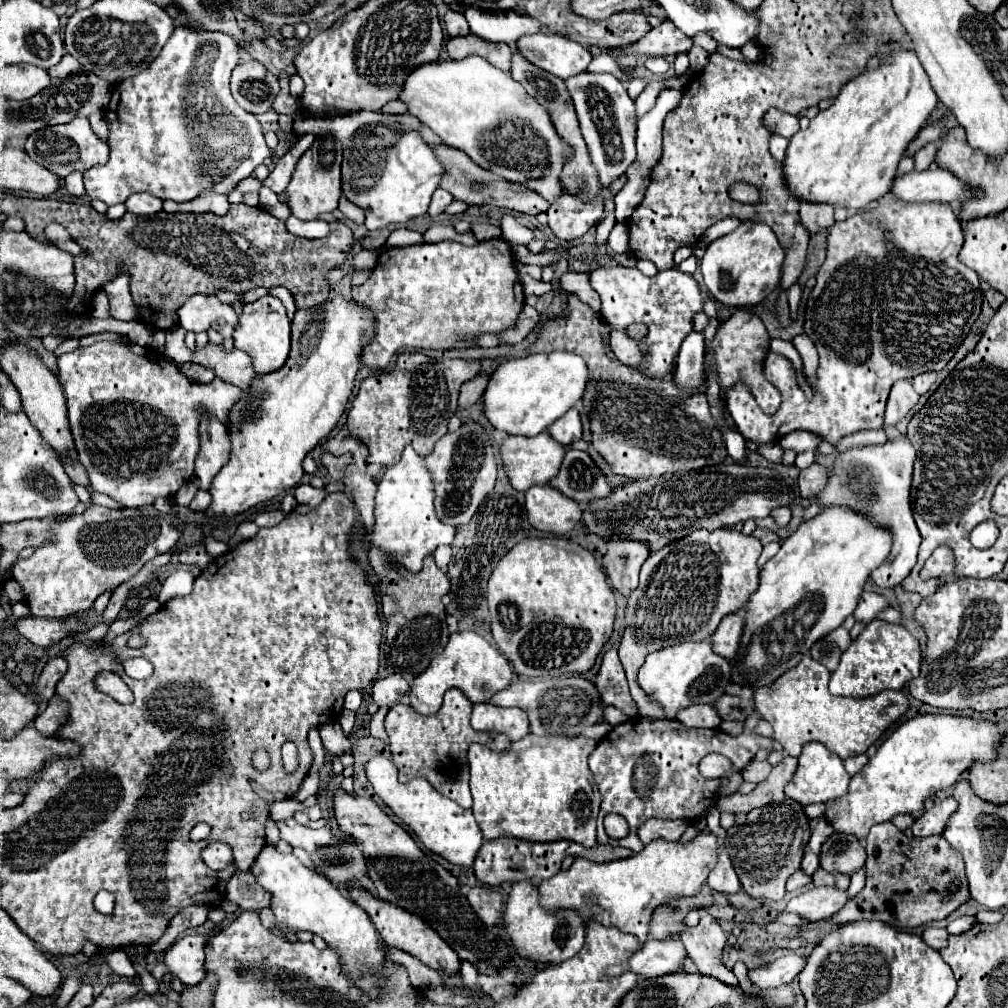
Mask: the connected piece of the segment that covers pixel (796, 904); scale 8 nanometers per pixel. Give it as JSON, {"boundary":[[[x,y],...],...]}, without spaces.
{"boundary":[[[814,887],[786,905],[786,911],[800,913],[808,921],[822,921],[832,917],[848,901],[848,893],[834,887]]]}

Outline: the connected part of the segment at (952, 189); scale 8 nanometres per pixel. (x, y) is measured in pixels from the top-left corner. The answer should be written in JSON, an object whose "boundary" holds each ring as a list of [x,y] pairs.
{"boundary":[[[926,169],[898,175],[892,185],[892,195],[910,203],[946,203],[960,207],[970,199],[978,199],[984,193],[954,177],[946,169]]]}

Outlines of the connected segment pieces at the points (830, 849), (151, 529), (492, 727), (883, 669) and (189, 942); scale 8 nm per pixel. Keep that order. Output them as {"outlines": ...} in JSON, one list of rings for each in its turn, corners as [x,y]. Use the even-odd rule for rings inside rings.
{"outlines":[[[[832,833],[820,851],[820,867],[830,873],[852,875],[866,863],[864,843],[854,835]]],[[[94,505],[78,517],[74,515],[60,521],[52,533],[52,541],[36,549],[28,559],[18,561],[12,569],[12,575],[24,589],[26,603],[32,615],[46,619],[64,619],[88,611],[98,595],[116,591],[122,583],[130,581],[144,567],[144,563],[154,559],[158,553],[170,551],[178,539],[178,523],[170,515],[160,513],[154,505],[142,505],[136,509],[108,509]]],[[[476,703],[472,711],[472,727],[476,731],[496,731],[510,737],[510,741],[522,739],[528,729],[528,717],[516,707],[494,707],[490,703]]],[[[874,619],[842,653],[840,665],[830,679],[830,693],[846,697],[870,697],[884,689],[902,689],[910,679],[918,677],[920,659],[922,655],[918,641],[902,625]]],[[[202,935],[180,937],[166,953],[164,965],[168,971],[182,981],[184,987],[194,987],[206,977],[204,967],[204,943]]]]}

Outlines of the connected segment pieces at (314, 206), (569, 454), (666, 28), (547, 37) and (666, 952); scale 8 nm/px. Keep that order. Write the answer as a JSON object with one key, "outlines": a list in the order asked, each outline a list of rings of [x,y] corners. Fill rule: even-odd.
{"outlines":[[[[330,133],[318,135],[314,139],[314,145],[310,145],[310,149],[298,159],[298,165],[292,173],[290,185],[286,189],[286,193],[290,195],[288,205],[292,209],[292,215],[296,215],[300,219],[314,219],[320,213],[336,211],[338,199],[342,195],[340,163],[342,163],[342,145],[338,145],[338,139],[330,137]]],[[[576,449],[566,451],[558,475],[548,485],[578,503],[606,497],[612,489],[588,453]]],[[[662,21],[658,27],[650,29],[638,43],[632,43],[624,49],[614,49],[614,55],[622,55],[622,53],[630,53],[630,51],[638,51],[644,55],[678,55],[678,53],[686,53],[692,47],[692,39],[686,37],[680,29],[674,29],[672,21]]],[[[554,33],[526,35],[516,43],[516,47],[526,61],[560,79],[584,73],[592,61],[592,53],[580,43]]],[[[650,939],[646,941],[628,961],[628,965],[612,965],[606,969],[608,977],[622,975],[626,971],[638,973],[640,977],[660,977],[680,969],[686,959],[686,949],[680,939]]]]}

